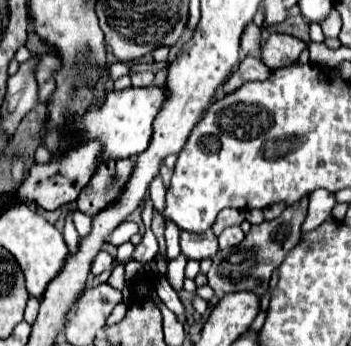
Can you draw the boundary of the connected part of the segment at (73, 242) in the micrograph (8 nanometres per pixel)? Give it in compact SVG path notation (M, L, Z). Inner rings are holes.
M67 213L67 221L65 221L65 231L63 231L63 237L65 237L65 243L67 243L69 251L71 251L71 253L75 253L75 251L79 249L79 241L81 241L81 237L79 237L79 233L77 233L77 231L75 231L75 227L73 227L71 213Z

